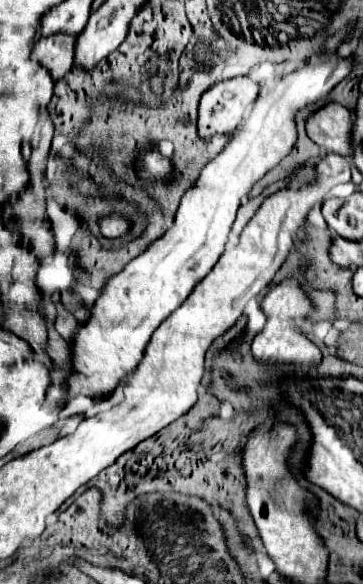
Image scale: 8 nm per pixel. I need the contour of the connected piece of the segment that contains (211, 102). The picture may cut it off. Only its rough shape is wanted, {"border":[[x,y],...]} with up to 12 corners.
{"border":[[247,75],[199,99],[199,135],[233,131],[259,85]]}

